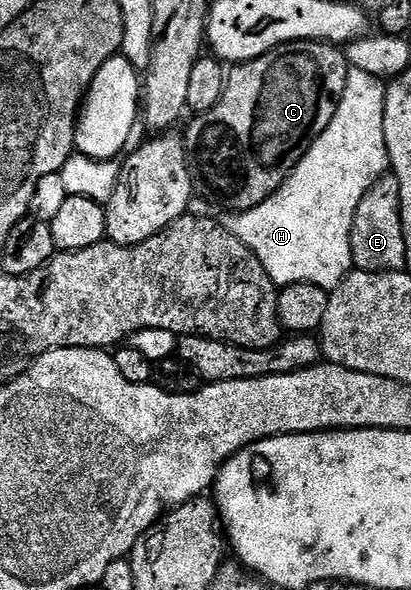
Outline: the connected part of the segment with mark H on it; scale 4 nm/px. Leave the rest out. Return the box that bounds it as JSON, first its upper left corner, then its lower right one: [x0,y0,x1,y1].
[228,69,390,291]

